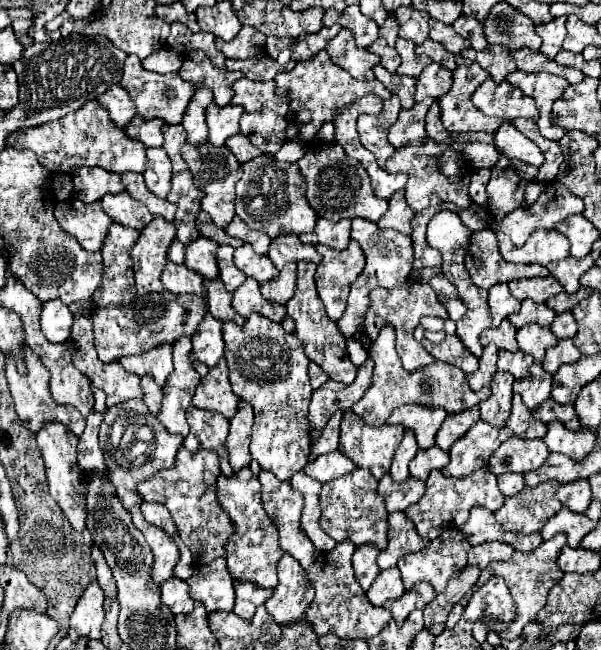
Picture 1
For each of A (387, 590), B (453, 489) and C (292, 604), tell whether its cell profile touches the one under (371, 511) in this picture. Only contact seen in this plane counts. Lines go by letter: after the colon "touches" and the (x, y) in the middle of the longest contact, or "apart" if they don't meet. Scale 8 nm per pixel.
A: apart
B: apart
C: apart

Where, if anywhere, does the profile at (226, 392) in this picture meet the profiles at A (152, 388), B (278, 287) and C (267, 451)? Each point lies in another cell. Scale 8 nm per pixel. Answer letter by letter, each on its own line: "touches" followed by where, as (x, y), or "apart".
A: apart
B: apart
C: touches (229, 379)

